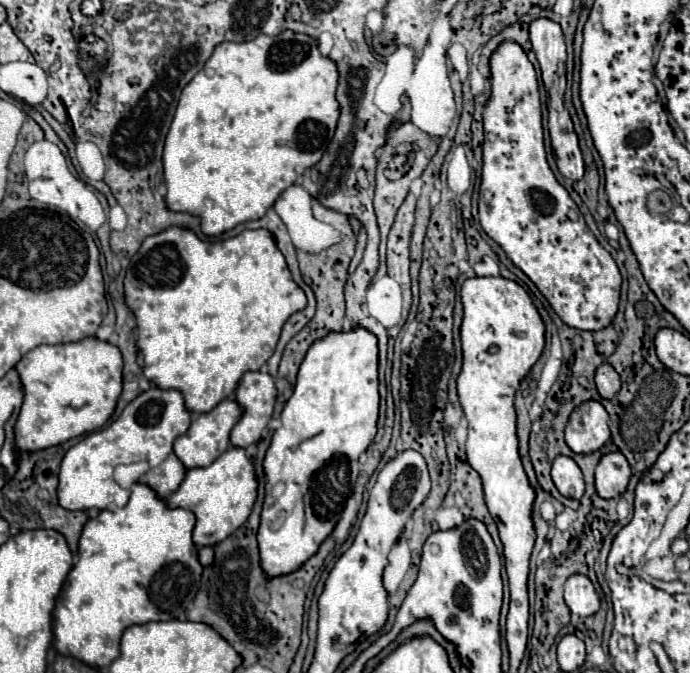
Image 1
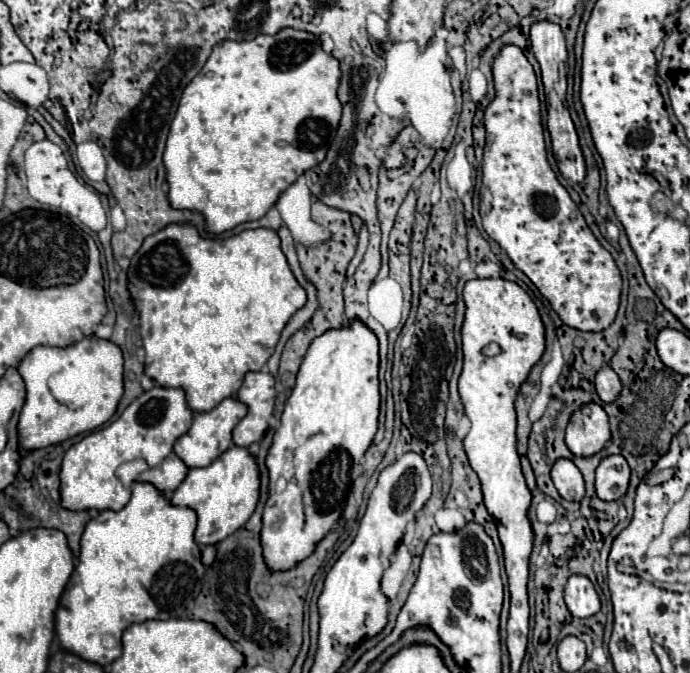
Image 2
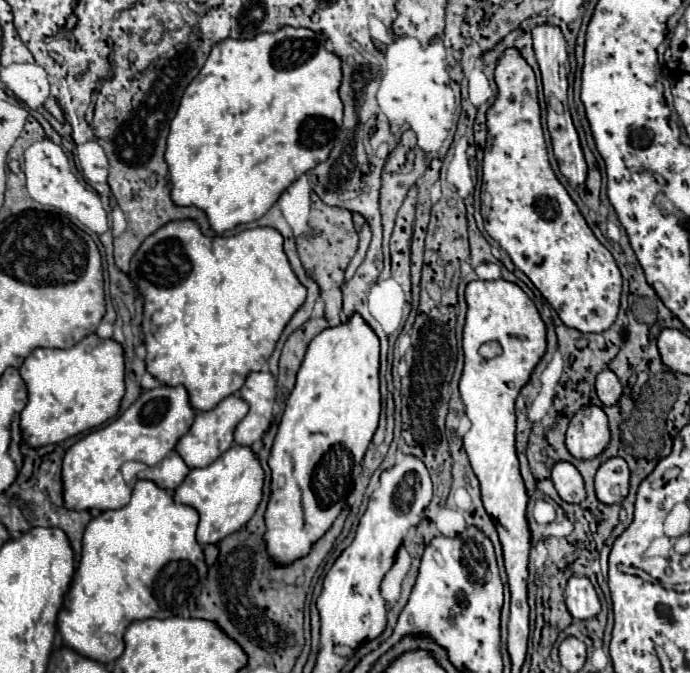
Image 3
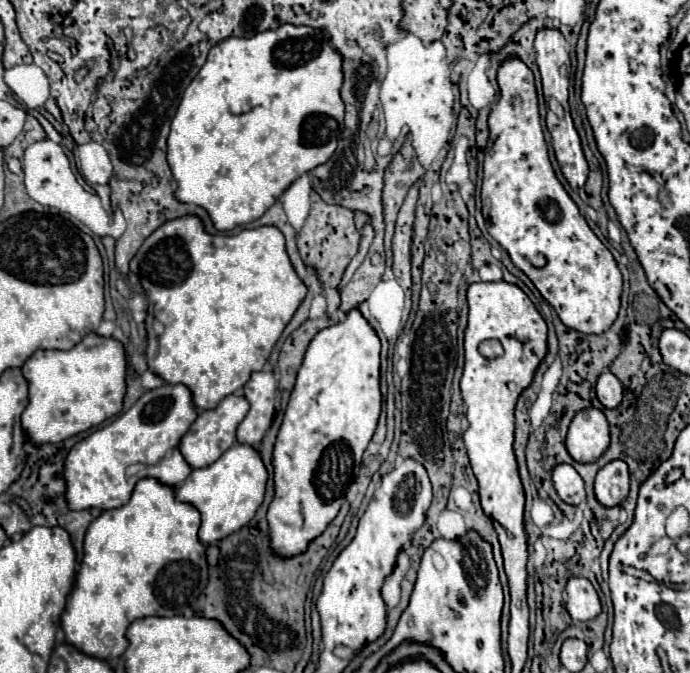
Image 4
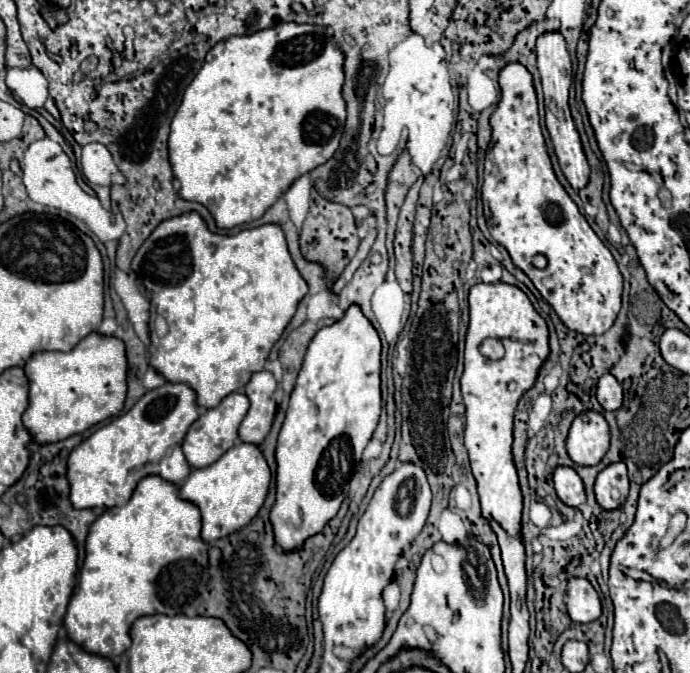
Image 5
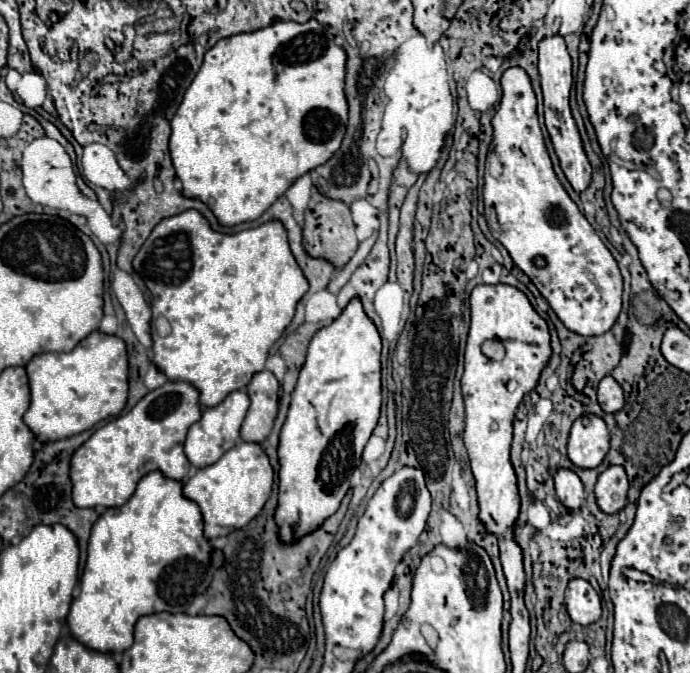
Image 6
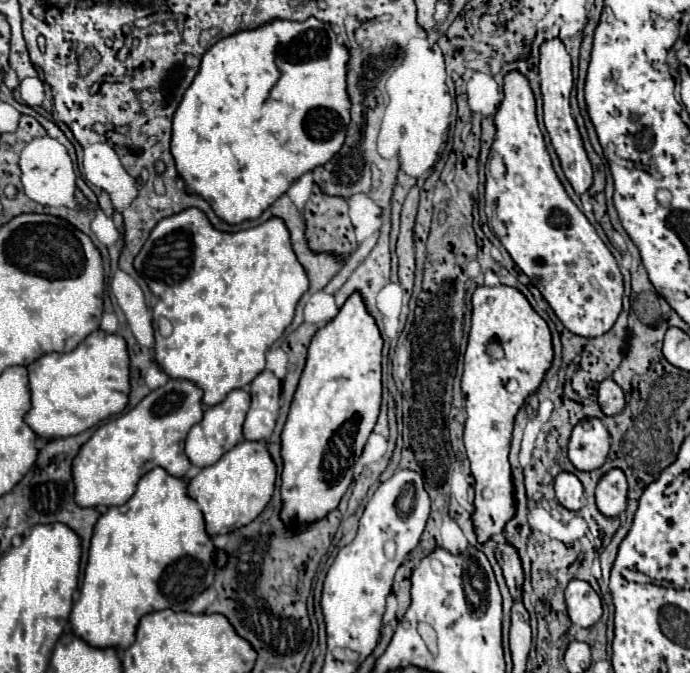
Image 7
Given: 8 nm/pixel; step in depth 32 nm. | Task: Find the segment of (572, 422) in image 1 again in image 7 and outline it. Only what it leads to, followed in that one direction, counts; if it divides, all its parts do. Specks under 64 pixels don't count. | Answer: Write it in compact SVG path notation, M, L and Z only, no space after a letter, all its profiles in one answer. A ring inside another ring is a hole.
M590 418L576 424L568 444L568 458L576 470L592 472L606 462L610 450L610 434L602 420Z

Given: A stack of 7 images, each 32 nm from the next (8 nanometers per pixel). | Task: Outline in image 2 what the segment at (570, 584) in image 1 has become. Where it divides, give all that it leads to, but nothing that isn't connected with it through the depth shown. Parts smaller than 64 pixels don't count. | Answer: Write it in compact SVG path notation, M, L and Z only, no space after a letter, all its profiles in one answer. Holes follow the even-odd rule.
M586 576L568 578L564 600L574 618L590 618L600 610L600 598L594 590L594 584Z

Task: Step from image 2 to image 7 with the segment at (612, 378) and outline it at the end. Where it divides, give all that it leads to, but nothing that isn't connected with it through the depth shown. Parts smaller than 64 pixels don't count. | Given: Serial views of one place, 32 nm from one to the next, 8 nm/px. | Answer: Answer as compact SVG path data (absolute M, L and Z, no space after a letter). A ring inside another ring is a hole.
M604 380L598 388L598 404L606 416L616 416L624 410L624 392L614 380Z

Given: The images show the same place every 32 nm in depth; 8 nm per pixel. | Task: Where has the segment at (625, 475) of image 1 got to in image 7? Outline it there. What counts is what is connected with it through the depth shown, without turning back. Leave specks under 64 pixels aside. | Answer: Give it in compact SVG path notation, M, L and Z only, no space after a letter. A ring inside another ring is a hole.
M614 468L608 474L602 476L602 480L596 486L596 506L598 510L608 516L616 518L626 510L626 476L622 470Z

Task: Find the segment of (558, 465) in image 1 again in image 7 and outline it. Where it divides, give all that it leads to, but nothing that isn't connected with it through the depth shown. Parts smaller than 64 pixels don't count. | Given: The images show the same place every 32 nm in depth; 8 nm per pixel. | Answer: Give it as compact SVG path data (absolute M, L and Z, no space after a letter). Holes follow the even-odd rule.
M562 472L562 474L556 476L554 490L556 490L556 500L566 510L576 512L576 510L580 510L586 504L582 482L574 474L570 474L570 472Z

